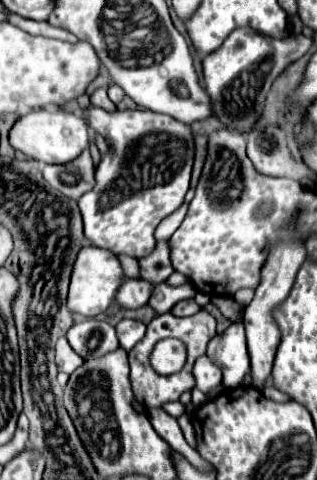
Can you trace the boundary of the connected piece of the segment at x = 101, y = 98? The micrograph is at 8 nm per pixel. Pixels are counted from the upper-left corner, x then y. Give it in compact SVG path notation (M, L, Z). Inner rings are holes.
M99 87L93 95L91 95L91 103L97 105L97 107L103 107L103 109L115 109L115 105L109 101L107 97L107 87Z

